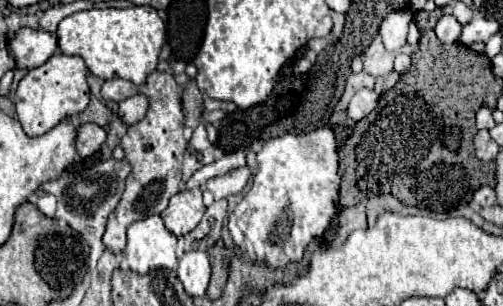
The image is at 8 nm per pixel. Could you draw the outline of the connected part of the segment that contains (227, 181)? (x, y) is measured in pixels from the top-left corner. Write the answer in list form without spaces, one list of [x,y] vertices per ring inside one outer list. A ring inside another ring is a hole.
[[[248,167],[234,169],[232,173],[210,179],[206,183],[206,189],[214,195],[214,199],[226,199],[226,197],[230,197],[234,193],[240,193],[246,187],[250,175],[252,175],[252,171]]]

